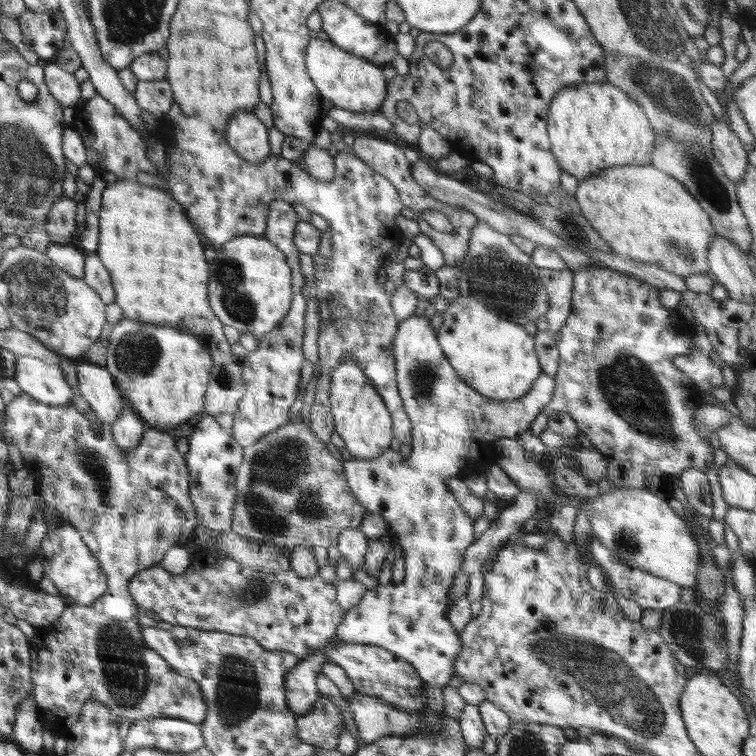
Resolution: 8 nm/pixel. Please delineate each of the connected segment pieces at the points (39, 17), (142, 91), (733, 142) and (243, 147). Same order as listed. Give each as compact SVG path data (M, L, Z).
M26 9L17 21L22 30L22 42L28 44L42 62L53 61L66 39L66 21L60 10L50 13Z
M166 78L138 81L134 97L138 106L162 117L166 117L173 101L173 93Z
M717 118L712 121L712 150L713 155L726 177L738 185L744 169L746 169L746 161L748 154L738 135L732 130L729 121Z
M240 109L228 119L225 136L242 159L256 164L271 154L267 130L252 110Z

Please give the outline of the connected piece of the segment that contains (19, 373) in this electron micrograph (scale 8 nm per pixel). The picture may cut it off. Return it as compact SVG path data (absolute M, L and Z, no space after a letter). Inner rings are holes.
M17 356L14 379L22 392L52 406L68 406L76 394L59 366L33 357Z

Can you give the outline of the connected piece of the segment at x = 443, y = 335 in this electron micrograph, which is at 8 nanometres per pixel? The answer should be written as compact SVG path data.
M471 296L459 297L450 301L442 313L442 326L436 332L436 339L447 357L452 369L470 388L494 400L516 400L525 395L538 378L541 370L536 355L534 339L526 332L523 323L516 324L510 320L500 319L496 312L489 310Z

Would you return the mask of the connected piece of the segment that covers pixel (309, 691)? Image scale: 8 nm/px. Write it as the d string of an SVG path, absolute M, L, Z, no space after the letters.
M314 650L310 656L301 658L298 665L288 671L285 676L284 688L288 709L294 715L309 714L320 693L316 688L316 678L322 665L328 662L326 654Z

